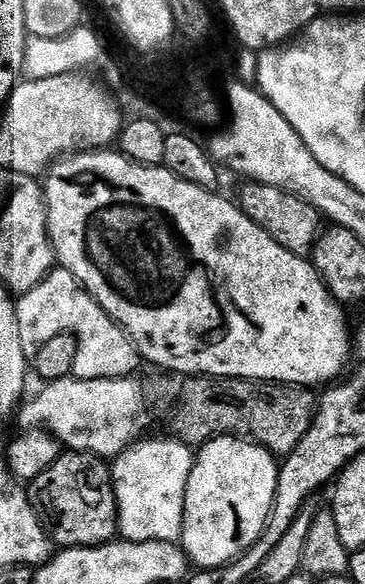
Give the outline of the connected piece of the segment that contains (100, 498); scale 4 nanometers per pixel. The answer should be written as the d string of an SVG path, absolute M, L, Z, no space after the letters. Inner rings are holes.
M68 450L36 477L30 484L29 494L44 527L60 548L101 547L116 538L119 529L119 506L115 500L115 484L111 481L110 466L98 455L89 455L86 451Z

